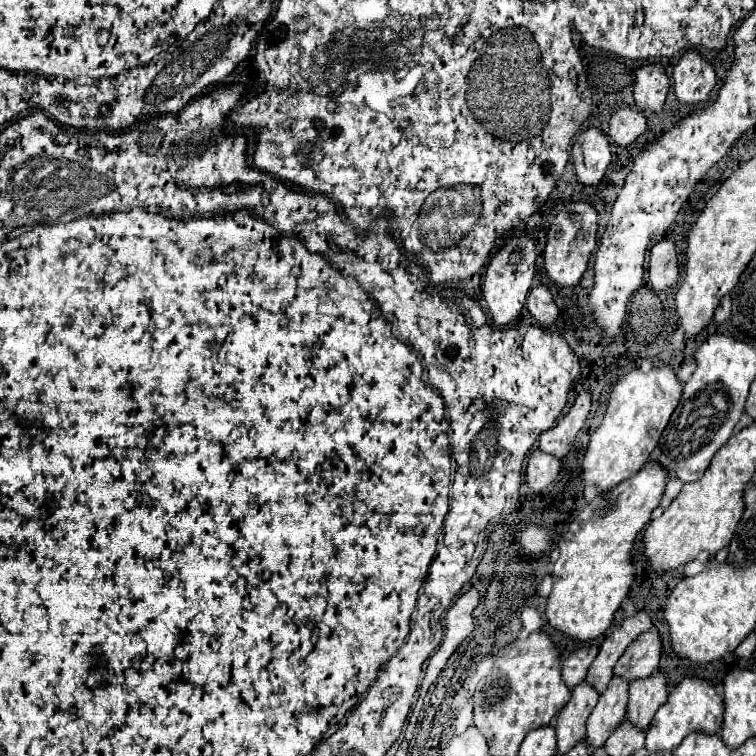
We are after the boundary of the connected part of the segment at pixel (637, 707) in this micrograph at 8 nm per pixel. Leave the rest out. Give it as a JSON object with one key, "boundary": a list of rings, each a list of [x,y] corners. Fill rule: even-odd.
{"boundary":[[[656,670],[650,674],[650,678],[642,678],[638,682],[630,684],[630,702],[628,702],[628,718],[638,724],[640,728],[646,728],[656,710],[666,702],[668,698],[668,680],[664,670]]]}

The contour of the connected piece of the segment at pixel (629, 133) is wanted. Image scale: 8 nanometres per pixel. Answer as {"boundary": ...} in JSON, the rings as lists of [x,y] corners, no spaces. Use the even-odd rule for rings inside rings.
{"boundary":[[[620,108],[610,118],[608,136],[616,146],[626,148],[626,146],[634,144],[646,130],[648,130],[648,124],[646,124],[646,116],[642,112],[634,110],[634,108]]]}

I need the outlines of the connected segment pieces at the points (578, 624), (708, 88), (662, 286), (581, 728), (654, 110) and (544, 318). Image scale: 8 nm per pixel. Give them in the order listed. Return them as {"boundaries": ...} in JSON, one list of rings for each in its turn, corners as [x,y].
{"boundaries":[[[[648,462],[638,474],[634,474],[634,478],[620,482],[618,486],[614,486],[614,490],[610,490],[610,494],[600,494],[598,498],[588,502],[588,506],[570,524],[568,532],[562,536],[562,542],[558,542],[560,556],[552,568],[552,576],[556,580],[554,580],[554,588],[548,596],[548,606],[546,606],[548,622],[556,630],[572,636],[578,642],[590,642],[590,640],[602,636],[606,632],[606,628],[612,624],[614,612],[620,608],[622,600],[628,596],[630,586],[636,580],[636,576],[634,576],[636,566],[634,566],[634,558],[632,558],[636,538],[650,524],[652,512],[660,506],[666,482],[668,482],[666,470],[662,470],[662,466],[658,466],[658,462]]],[[[688,50],[672,72],[676,98],[684,106],[700,106],[710,100],[716,88],[716,74],[712,66],[702,60],[694,50]]],[[[660,240],[650,248],[650,262],[648,262],[648,278],[652,290],[662,292],[670,288],[678,278],[678,258],[672,240]]],[[[582,682],[576,686],[576,690],[572,690],[570,702],[560,710],[556,720],[558,754],[566,754],[586,736],[586,720],[596,702],[598,692],[588,682]]],[[[648,64],[636,72],[634,102],[644,114],[658,114],[666,102],[670,80],[660,66]]],[[[548,286],[532,288],[528,296],[528,310],[542,328],[548,328],[550,324],[554,324],[554,320],[558,318],[558,308]]]]}

